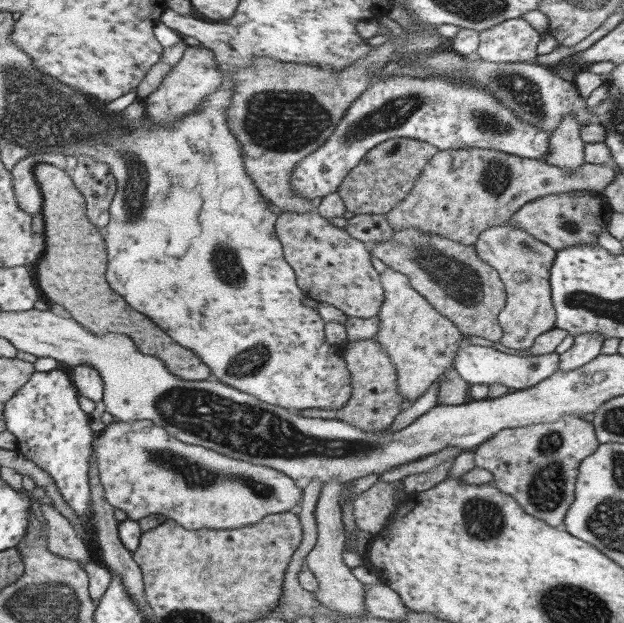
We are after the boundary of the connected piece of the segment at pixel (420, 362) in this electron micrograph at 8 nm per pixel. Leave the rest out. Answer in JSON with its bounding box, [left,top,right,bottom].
[373,266,462,404]

